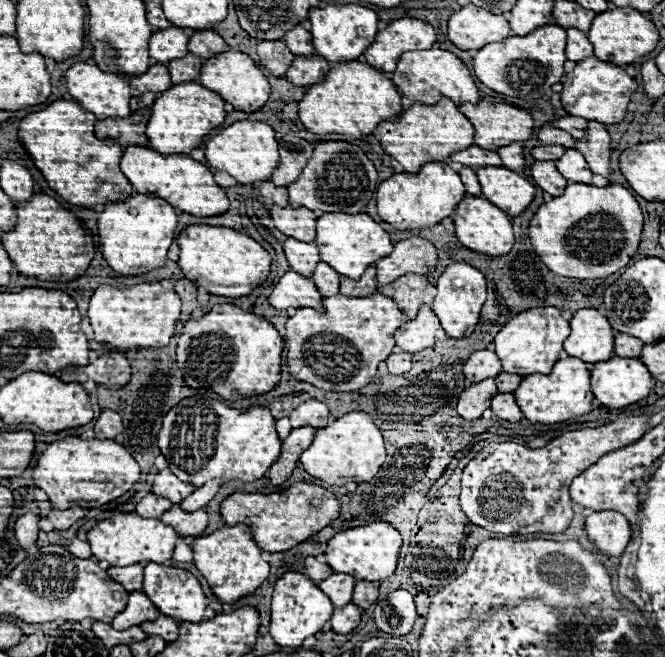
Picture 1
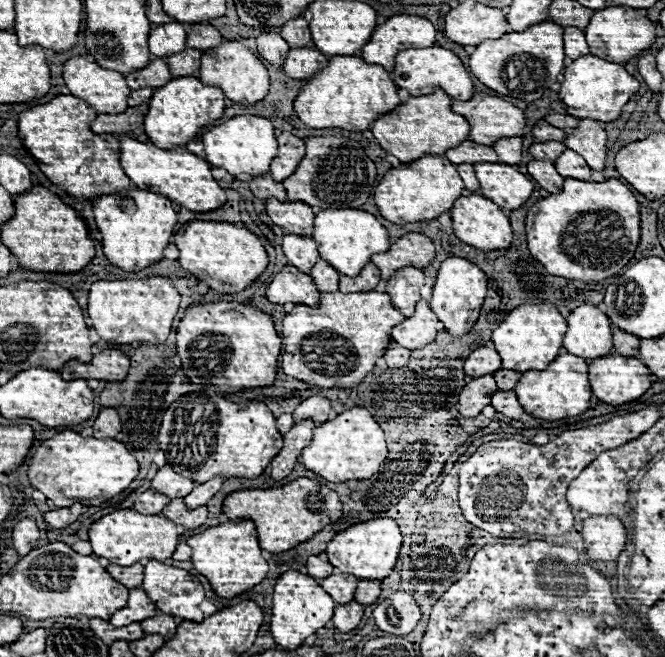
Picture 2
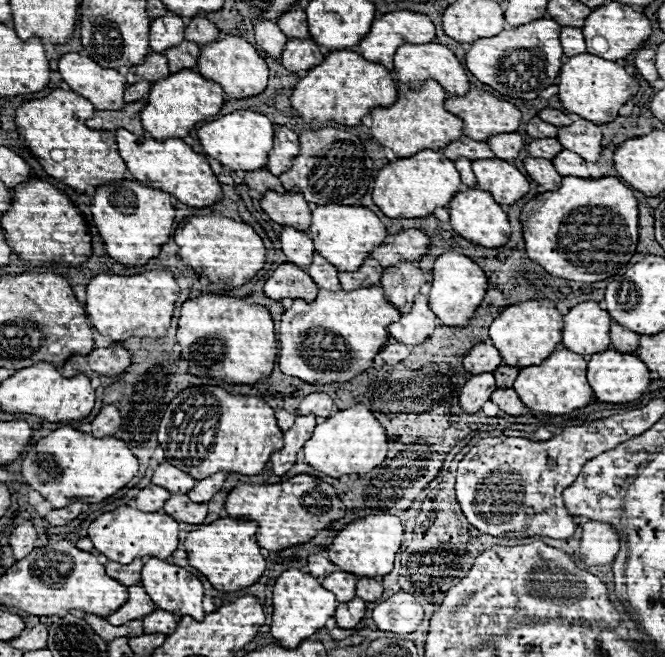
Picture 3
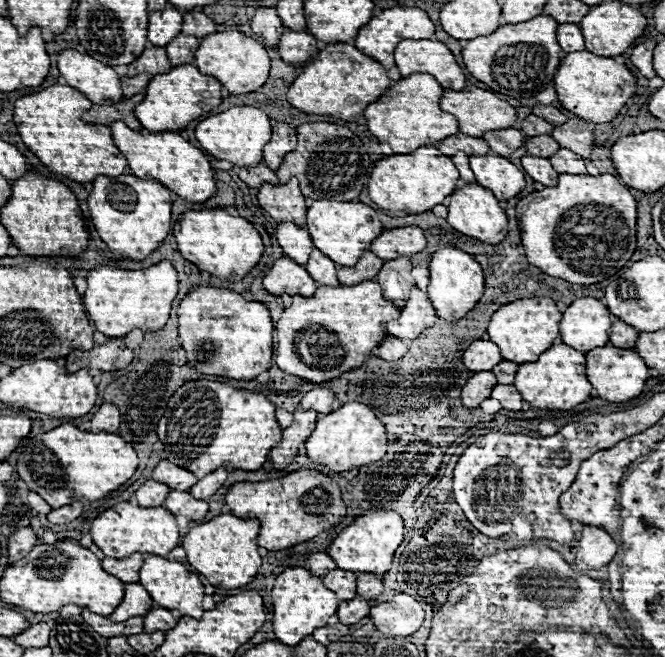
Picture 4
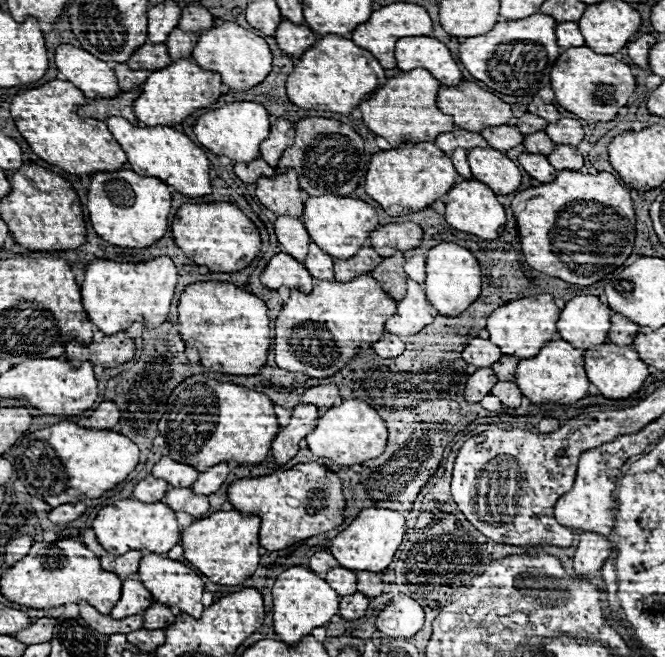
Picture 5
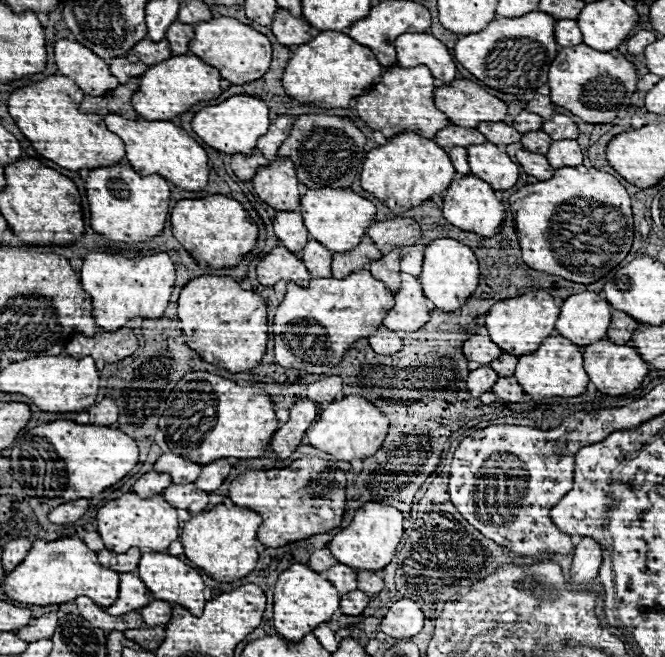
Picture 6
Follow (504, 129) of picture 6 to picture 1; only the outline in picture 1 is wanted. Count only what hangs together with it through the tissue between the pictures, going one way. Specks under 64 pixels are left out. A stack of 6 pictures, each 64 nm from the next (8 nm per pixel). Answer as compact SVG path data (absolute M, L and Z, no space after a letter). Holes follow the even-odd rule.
M508 144L506 148L498 150L498 156L502 158L502 164L510 170L522 172L524 170L524 154L522 154L522 144Z

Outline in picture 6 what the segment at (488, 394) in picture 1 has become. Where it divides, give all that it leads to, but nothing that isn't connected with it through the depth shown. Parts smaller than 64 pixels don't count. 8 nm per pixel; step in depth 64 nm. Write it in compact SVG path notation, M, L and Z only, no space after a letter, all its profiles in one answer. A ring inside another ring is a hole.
M480 366L478 370L472 370L468 374L468 390L474 398L478 398L482 392L488 392L492 390L492 386L496 384L498 380L498 374L490 368L490 366Z

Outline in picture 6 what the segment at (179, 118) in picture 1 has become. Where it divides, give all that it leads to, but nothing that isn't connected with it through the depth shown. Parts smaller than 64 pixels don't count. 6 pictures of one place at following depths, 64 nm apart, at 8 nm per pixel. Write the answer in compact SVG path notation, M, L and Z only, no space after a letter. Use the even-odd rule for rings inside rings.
M180 54L148 66L144 76L140 76L140 86L132 96L132 104L144 120L172 120L188 112L194 104L218 98L220 92L220 72L216 68L202 62L198 56Z

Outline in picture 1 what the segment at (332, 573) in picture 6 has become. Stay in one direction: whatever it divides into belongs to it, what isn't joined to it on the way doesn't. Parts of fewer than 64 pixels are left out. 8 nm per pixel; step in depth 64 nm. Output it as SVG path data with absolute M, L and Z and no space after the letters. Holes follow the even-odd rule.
M332 574L330 578L322 580L318 586L326 596L330 596L334 606L346 606L352 602L352 590L354 590L356 580L346 574Z

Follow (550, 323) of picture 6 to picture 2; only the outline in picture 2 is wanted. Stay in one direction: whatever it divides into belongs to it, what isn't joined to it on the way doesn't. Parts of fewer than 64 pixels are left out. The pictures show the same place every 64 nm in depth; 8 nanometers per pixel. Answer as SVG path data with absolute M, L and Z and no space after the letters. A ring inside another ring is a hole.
M522 304L506 314L504 320L492 330L492 342L502 356L502 368L526 372L544 370L560 352L562 340L566 336L566 318L556 310L554 304Z

